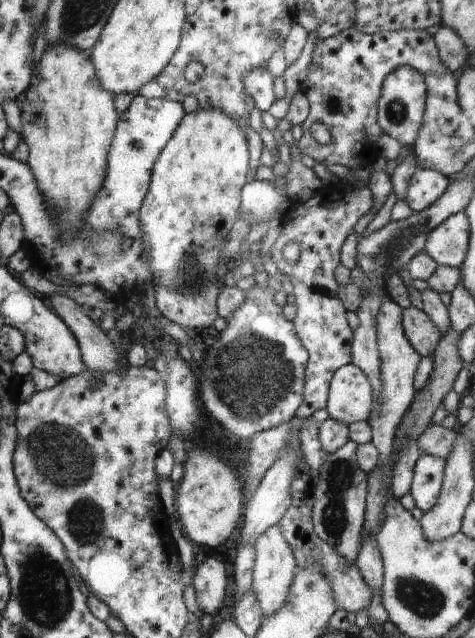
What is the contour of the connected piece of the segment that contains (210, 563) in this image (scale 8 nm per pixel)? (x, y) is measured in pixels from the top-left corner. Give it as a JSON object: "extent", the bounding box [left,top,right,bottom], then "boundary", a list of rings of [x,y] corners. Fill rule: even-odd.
{"extent":[192,557,229,617],"boundary":[[[209,557],[195,565],[194,571],[192,582],[200,610],[214,617],[226,596],[229,576],[226,574],[225,564],[214,557]]]}

